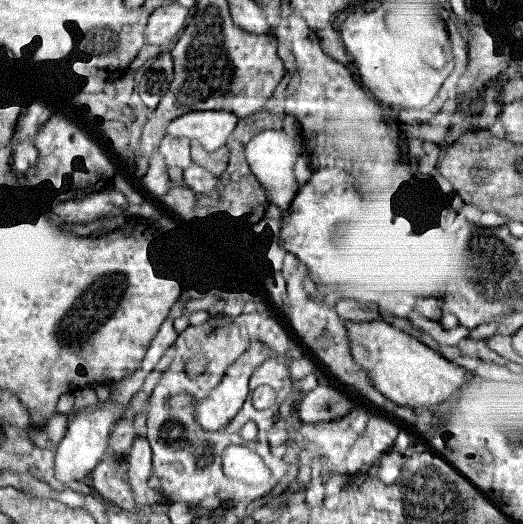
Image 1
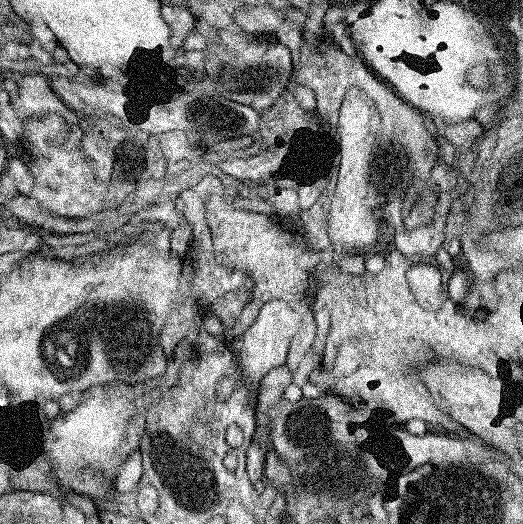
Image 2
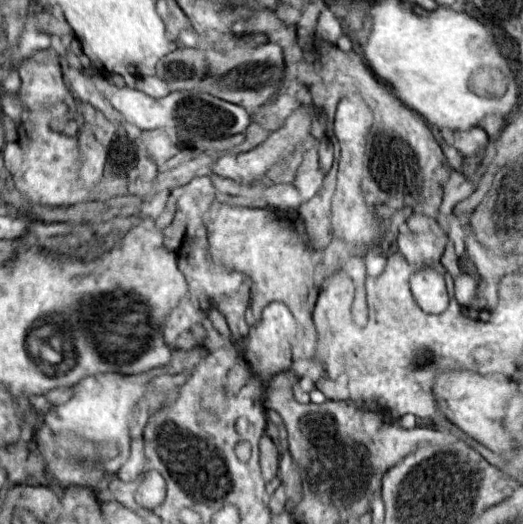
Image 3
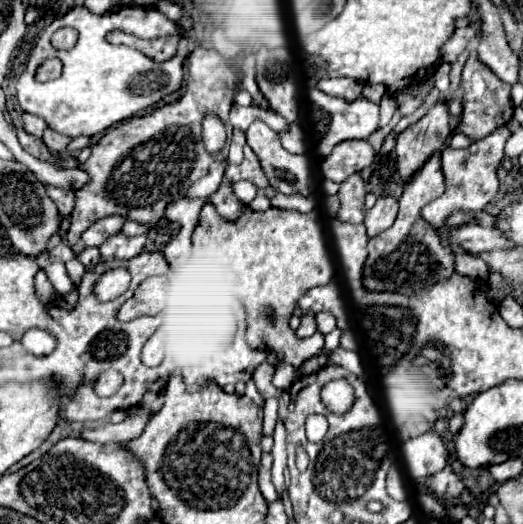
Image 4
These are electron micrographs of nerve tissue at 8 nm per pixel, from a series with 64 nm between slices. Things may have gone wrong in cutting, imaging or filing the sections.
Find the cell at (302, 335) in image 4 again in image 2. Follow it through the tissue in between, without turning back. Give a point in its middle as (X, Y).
(228, 308)

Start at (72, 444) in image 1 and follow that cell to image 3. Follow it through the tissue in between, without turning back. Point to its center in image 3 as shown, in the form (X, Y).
(98, 413)

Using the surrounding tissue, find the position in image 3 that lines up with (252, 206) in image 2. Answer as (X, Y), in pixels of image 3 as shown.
(247, 203)

